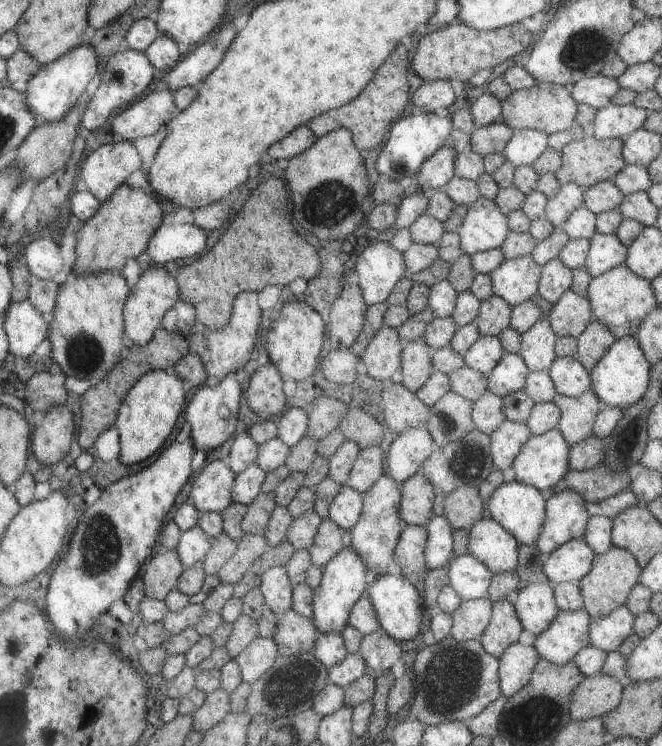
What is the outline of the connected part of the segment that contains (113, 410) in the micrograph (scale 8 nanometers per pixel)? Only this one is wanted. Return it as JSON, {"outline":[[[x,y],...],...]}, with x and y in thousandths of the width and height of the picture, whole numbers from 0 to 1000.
{"outline":[[[240,438],[225,458],[215,462],[199,462],[184,473],[180,485],[165,496],[162,504],[142,512],[116,535],[113,552],[119,555],[116,574],[116,595],[122,603],[130,603],[144,592],[147,584],[172,568],[175,555],[189,527],[221,499],[243,495],[263,499],[285,520],[293,521],[311,512],[307,488],[298,475],[285,473],[284,456],[269,445],[252,445]]]}

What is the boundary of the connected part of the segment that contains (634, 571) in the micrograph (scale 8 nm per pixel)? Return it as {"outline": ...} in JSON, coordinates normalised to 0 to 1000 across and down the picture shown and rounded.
{"outline":[[[923,732],[914,740],[900,743],[890,767],[873,777],[881,818],[893,830],[900,830],[941,811],[953,788],[964,782],[967,767],[959,747],[944,736]]]}

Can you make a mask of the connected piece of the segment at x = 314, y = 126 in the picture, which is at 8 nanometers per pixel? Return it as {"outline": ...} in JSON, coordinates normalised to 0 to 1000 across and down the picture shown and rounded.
{"outline":[[[606,58],[591,68],[591,72],[579,82],[576,88],[563,98],[563,105],[551,114],[551,118],[542,123],[530,137],[486,150],[464,162],[467,174],[482,185],[492,177],[506,174],[508,172],[523,172],[532,182],[532,190],[536,198],[544,201],[560,201],[576,194],[583,184],[583,177],[591,172],[603,153],[618,137],[618,118],[615,115],[615,66]]]}

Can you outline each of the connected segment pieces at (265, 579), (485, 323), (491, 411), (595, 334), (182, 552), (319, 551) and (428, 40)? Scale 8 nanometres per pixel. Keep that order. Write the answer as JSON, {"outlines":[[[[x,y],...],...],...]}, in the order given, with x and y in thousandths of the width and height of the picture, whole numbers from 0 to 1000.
{"outlines":[[[[424,757],[396,767],[390,787],[402,815],[409,818],[415,827],[438,816],[443,784]]],[[[748,394],[725,403],[715,429],[725,450],[751,452],[757,442],[769,438],[770,416],[763,402]]],[[[733,524],[713,539],[711,563],[718,575],[730,582],[745,582],[763,563],[758,535]]],[[[894,429],[870,450],[870,468],[866,480],[893,499],[894,492],[917,472],[917,468],[929,458],[931,453],[912,434]]],[[[295,704],[285,710],[273,713],[263,739],[267,741],[273,759],[284,760],[299,751],[305,751],[319,728],[319,720]]],[[[486,696],[479,706],[473,729],[467,732],[464,740],[468,745],[468,756],[486,761],[491,759],[508,740],[521,736],[526,732],[527,714],[500,697]]],[[[687,29],[660,38],[657,43],[642,46],[633,52],[621,78],[621,91],[634,109],[695,107],[696,113],[702,113],[719,95],[745,91],[769,80],[787,67],[799,64],[805,55],[804,46],[785,29],[734,42],[722,42],[696,29]]]]}

